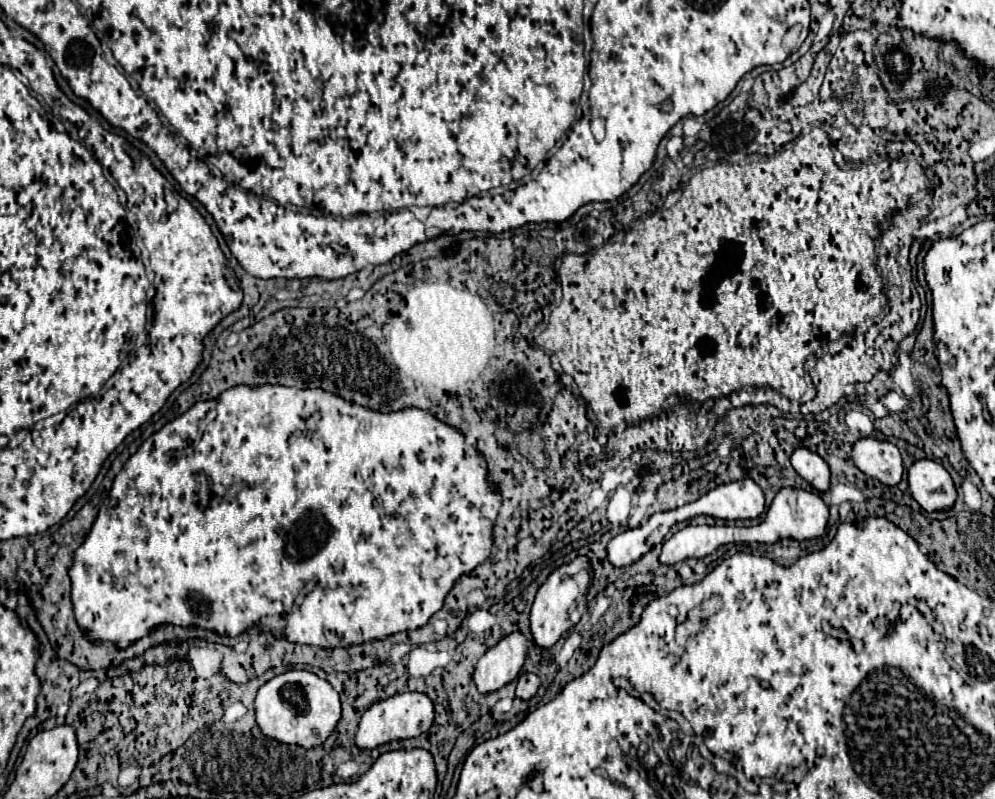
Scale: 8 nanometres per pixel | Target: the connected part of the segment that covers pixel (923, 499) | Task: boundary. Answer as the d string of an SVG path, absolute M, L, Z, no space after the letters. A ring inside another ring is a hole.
M921 459L909 469L909 489L913 499L927 511L949 511L957 501L957 489L941 463Z

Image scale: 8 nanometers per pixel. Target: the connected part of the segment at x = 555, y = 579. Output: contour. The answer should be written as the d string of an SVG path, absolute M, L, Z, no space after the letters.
M577 557L575 561L571 561L569 565L563 565L559 567L555 573L549 575L549 579L539 587L537 591L537 597L535 597L535 603L531 607L531 633L533 633L533 639L535 639L535 645L541 647L541 649L551 649L563 633L571 631L581 615L583 615L583 609L575 609L573 613L569 613L567 609L575 603L575 599L579 597L579 589L577 589L577 583L575 583L575 575L581 571L581 569L587 569L587 559L585 557Z

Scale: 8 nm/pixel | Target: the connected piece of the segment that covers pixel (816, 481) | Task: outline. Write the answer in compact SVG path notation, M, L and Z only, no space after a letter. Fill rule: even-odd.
M795 449L791 455L791 463L795 471L819 493L825 493L831 489L831 471L829 465L813 451L809 449Z

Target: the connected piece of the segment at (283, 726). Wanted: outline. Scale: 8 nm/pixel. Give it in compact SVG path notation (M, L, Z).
M291 669L265 683L255 699L257 725L269 739L287 745L299 745L303 749L319 747L337 729L341 719L339 693L315 673Z

